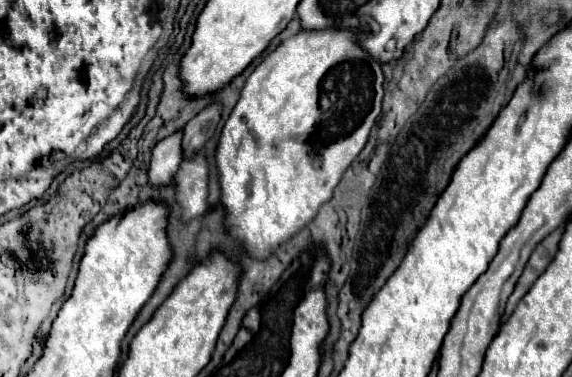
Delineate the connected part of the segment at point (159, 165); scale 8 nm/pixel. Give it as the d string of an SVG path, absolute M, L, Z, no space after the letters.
M176 131L152 149L152 163L148 173L150 183L154 187L162 187L170 183L180 163L182 163L182 131Z

